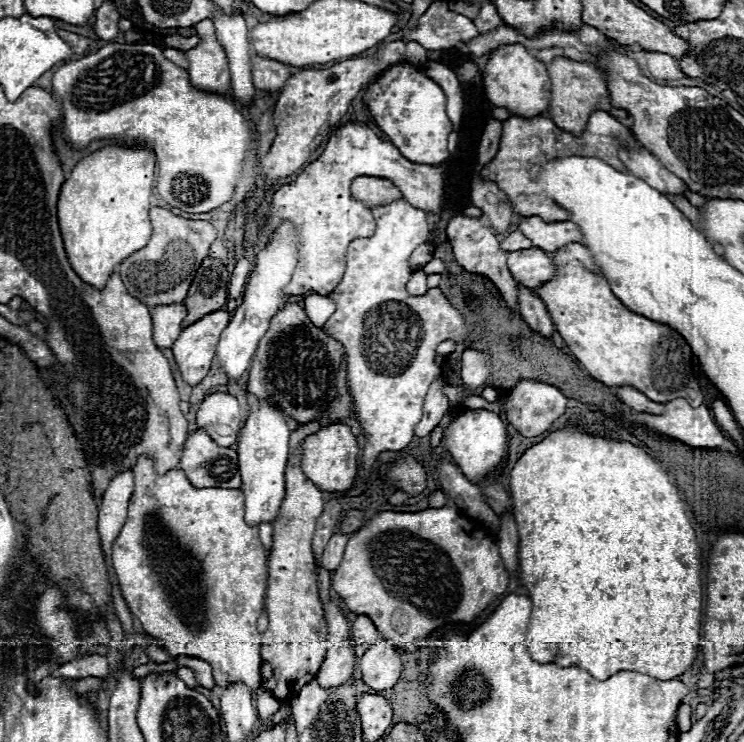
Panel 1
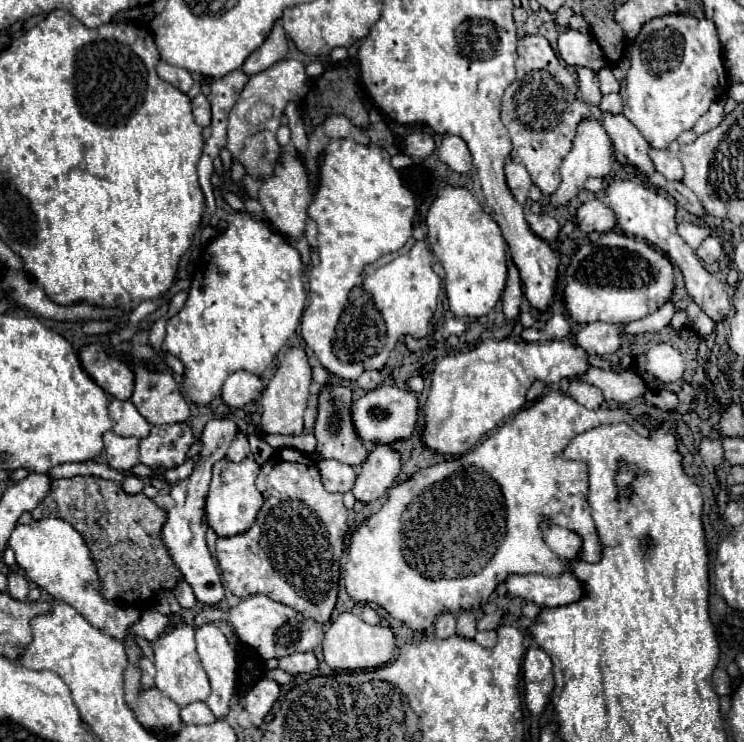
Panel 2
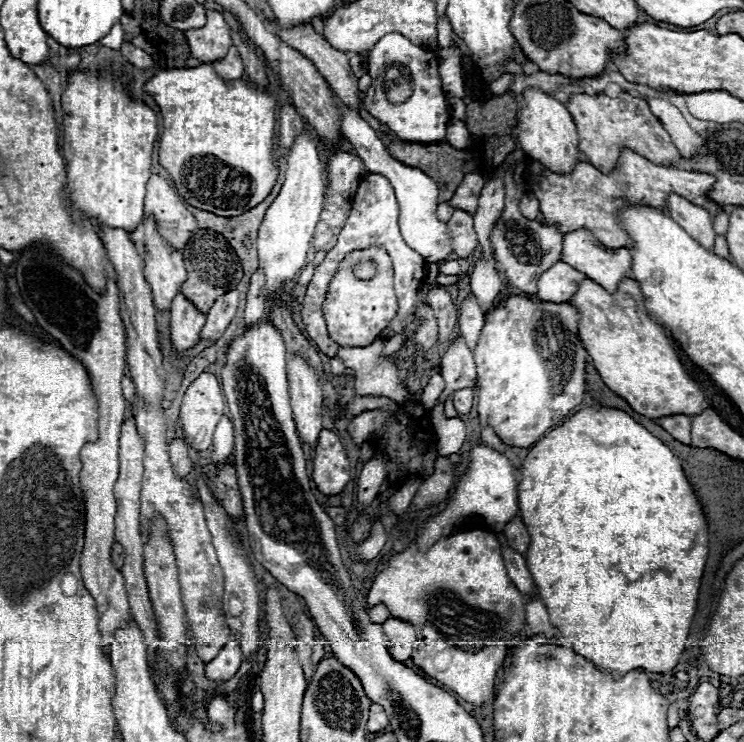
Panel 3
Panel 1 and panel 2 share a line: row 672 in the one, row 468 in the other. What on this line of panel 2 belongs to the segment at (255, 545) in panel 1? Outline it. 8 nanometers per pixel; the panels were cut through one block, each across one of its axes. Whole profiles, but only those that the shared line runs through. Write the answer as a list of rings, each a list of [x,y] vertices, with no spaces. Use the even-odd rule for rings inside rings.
[[[248,456],[240,464],[230,462],[228,458],[214,464],[210,492],[206,498],[206,518],[218,536],[234,536],[234,534],[248,530],[254,524],[256,514],[264,504],[262,494],[254,486],[258,470],[260,470],[260,466],[256,464],[256,460],[252,456]]]

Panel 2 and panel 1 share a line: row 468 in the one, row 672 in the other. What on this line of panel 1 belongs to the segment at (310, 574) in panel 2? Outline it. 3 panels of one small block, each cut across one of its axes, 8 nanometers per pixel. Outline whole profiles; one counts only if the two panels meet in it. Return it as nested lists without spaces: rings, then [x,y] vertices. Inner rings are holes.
[[[302,448],[288,460],[286,466],[286,494],[274,520],[272,550],[268,558],[268,630],[262,638],[262,686],[276,700],[290,700],[316,678],[326,654],[326,620],[318,596],[318,564],[312,554],[312,536],[316,520],[324,508],[322,490],[310,482],[300,470]]]

